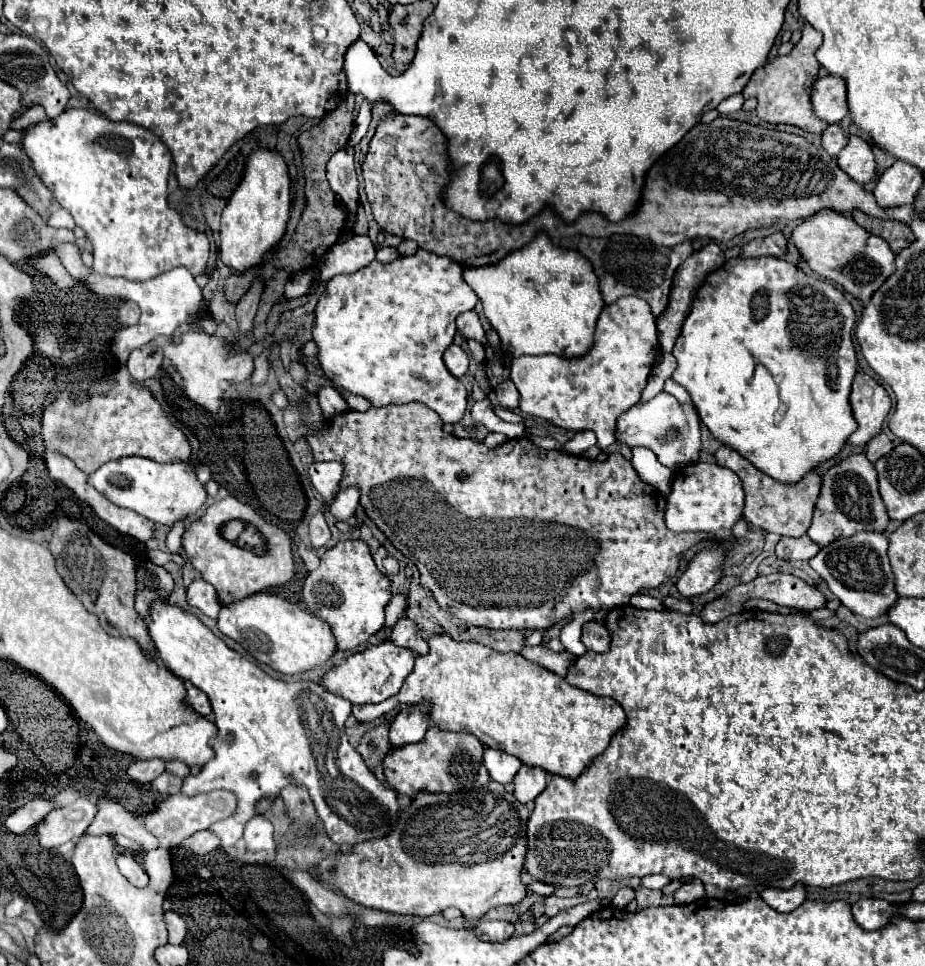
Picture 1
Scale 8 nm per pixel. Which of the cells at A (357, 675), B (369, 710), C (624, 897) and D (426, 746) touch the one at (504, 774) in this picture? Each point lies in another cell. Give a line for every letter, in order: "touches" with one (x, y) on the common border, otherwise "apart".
A: apart
B: touches (506, 752)
C: apart
D: touches (484, 764)

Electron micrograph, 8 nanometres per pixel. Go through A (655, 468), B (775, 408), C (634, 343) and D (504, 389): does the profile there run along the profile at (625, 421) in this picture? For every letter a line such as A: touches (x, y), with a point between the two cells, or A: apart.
A: touches (655, 455)
B: touches (696, 411)
C: touches (618, 417)
D: apart

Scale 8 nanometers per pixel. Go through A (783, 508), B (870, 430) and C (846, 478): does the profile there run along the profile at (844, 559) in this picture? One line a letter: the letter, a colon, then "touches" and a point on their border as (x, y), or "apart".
A: apart
B: apart
C: touches (853, 536)

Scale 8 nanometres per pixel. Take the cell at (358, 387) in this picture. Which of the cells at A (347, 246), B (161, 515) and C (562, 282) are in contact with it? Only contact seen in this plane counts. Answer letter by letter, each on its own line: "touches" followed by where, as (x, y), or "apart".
A: touches (351, 272)
B: apart
C: touches (470, 285)

